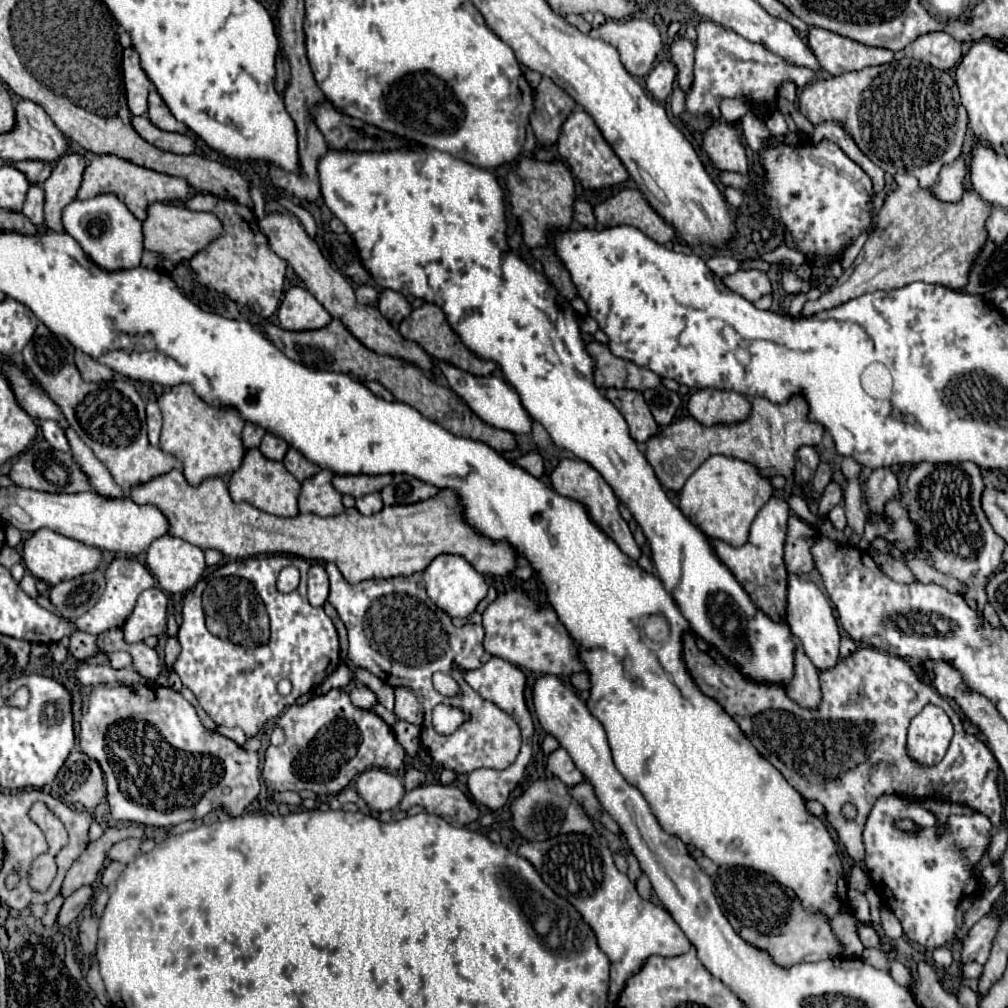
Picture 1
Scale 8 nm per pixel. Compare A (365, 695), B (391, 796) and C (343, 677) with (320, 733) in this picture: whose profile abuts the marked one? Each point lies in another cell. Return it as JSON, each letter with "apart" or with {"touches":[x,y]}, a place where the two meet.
{"A":{"touches":[354,704]},"B":{"touches":[374,767]},"C":{"touches":[332,688]}}

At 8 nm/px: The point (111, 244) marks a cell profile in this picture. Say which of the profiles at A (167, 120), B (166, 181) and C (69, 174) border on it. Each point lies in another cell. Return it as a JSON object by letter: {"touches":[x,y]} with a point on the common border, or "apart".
{"A":"apart","B":{"touches":[118,199]},"C":{"touches":[62,212]}}

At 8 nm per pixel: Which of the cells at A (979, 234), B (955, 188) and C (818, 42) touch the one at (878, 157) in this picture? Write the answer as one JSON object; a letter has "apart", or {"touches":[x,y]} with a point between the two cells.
{"A":{"touches":[915,178]},"B":{"touches":[942,166]},"C":{"touches":[857,70]}}

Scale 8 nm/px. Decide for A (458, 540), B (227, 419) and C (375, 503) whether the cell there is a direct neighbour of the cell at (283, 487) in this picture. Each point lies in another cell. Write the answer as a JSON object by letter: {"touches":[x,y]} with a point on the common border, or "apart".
{"A":{"touches":[254,505]},"B":{"touches":[240,464]},"C":"apart"}

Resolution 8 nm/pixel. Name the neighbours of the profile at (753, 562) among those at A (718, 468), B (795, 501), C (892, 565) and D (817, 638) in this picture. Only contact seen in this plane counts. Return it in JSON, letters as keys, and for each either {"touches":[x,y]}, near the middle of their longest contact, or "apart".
{"A":{"touches":[749,529]},"B":{"touches":[788,504]},"C":"apart","D":{"touches":[786,598]}}

